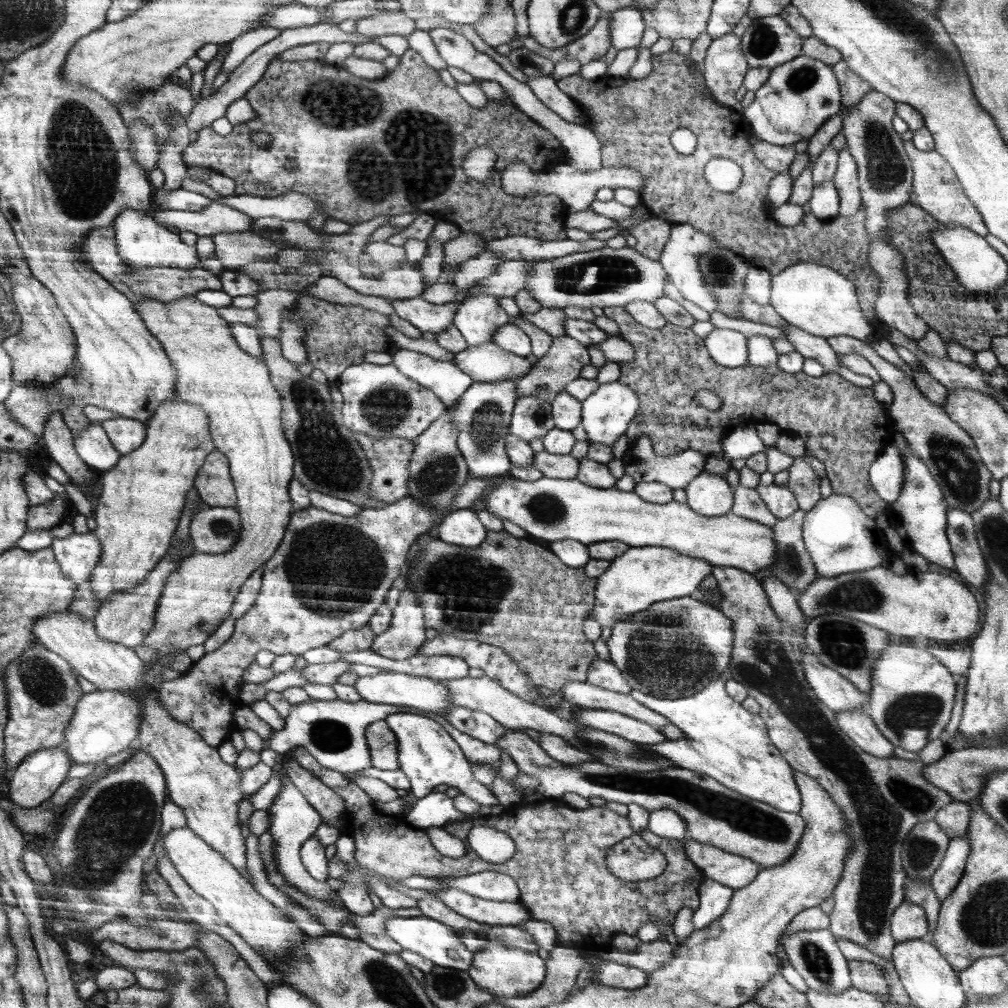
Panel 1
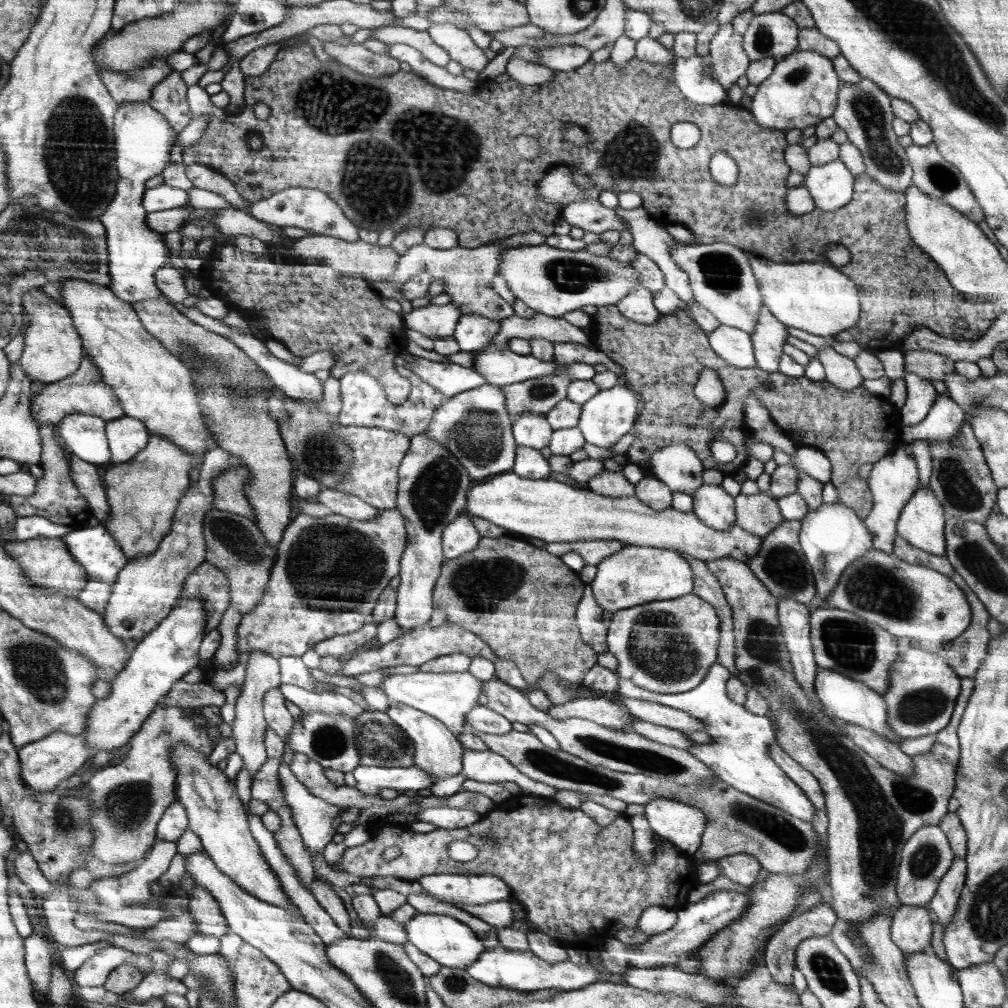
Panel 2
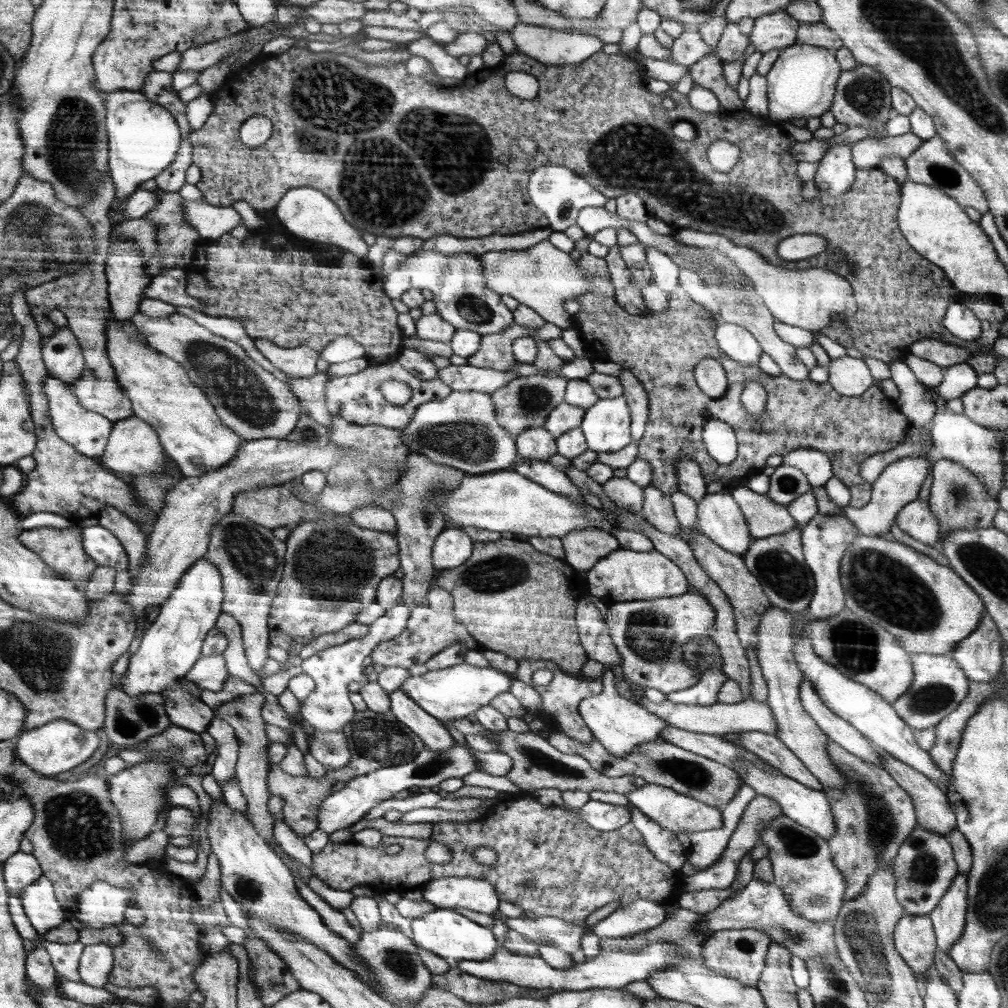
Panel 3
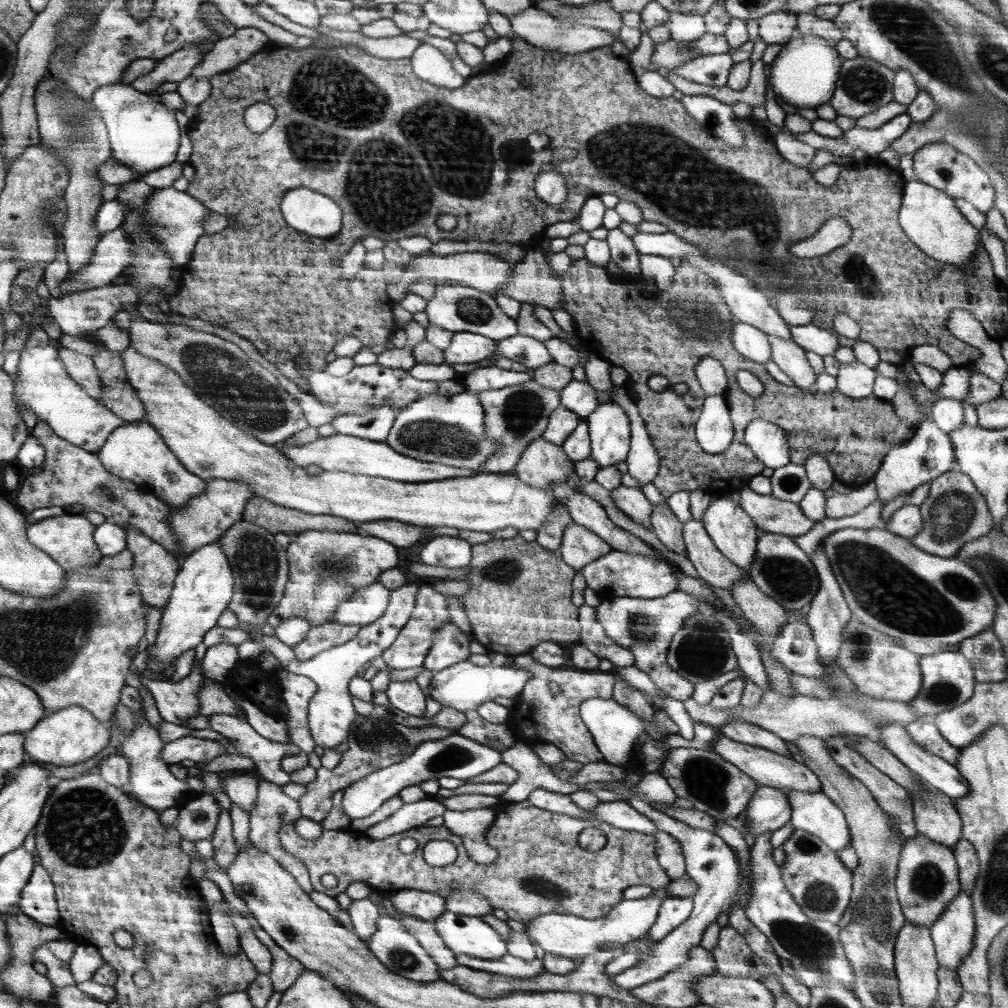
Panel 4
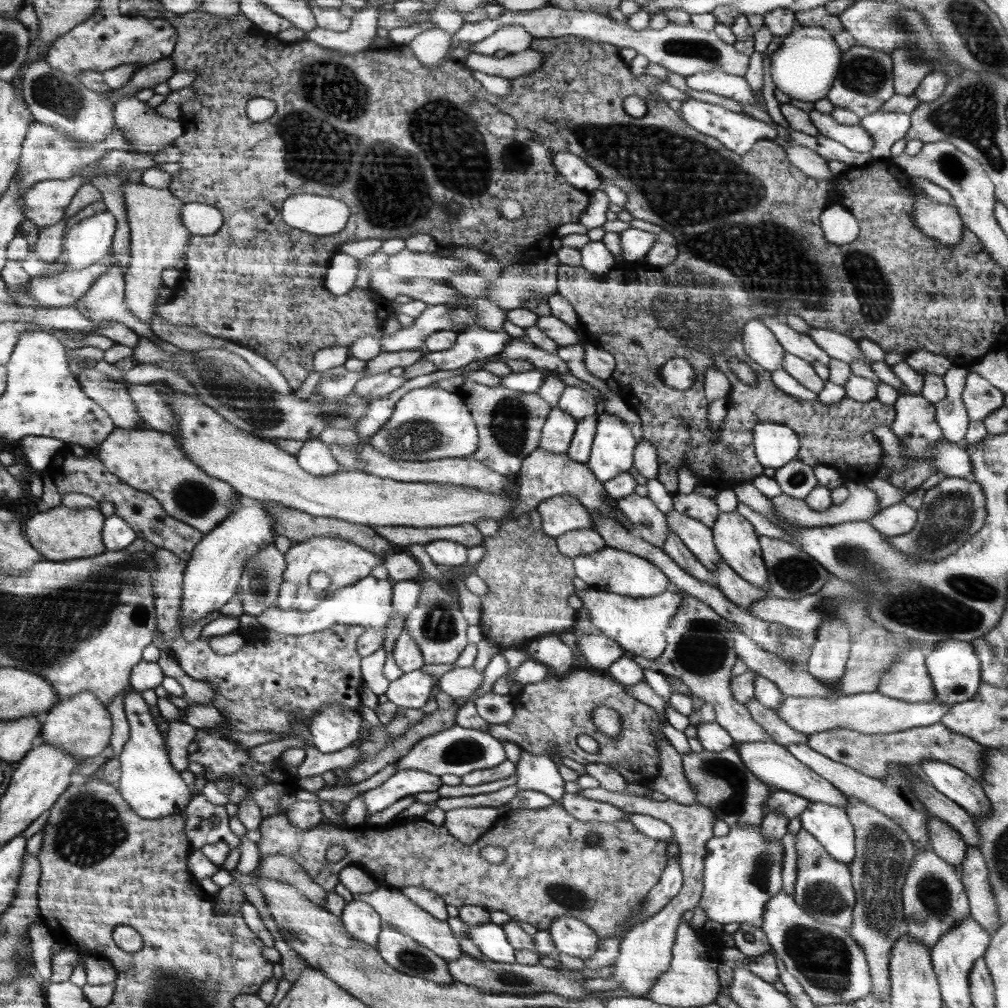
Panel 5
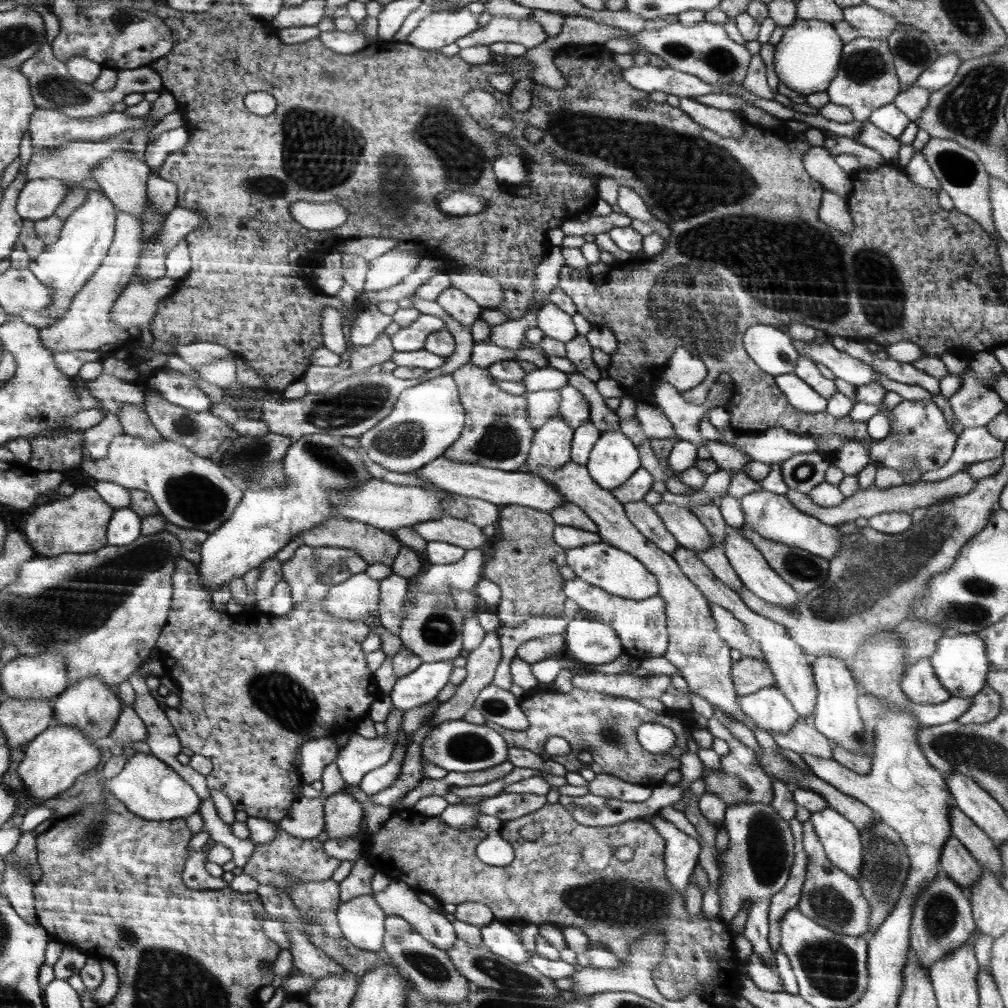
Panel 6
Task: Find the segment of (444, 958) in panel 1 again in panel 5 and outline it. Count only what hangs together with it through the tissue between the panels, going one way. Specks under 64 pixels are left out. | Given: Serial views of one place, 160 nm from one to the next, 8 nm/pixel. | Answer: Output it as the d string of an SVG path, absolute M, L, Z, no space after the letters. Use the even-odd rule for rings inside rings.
M449 916L447 923L459 941L460 938L465 937L473 940L483 956L487 956L490 960L504 963L515 961L515 949L508 943L500 925L492 923L492 921L478 926L467 925L458 916Z

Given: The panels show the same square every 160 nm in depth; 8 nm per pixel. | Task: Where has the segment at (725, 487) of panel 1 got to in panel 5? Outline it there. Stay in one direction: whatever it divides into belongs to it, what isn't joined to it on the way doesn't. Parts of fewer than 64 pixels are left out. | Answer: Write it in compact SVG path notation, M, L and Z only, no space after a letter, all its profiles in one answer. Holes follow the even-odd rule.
M730 512L730 514L720 513L720 516L716 517L716 522L714 522L711 530L715 548L723 561L725 561L734 572L737 572L743 580L769 593L770 578L764 565L761 547L759 546L759 537L756 535L752 524L736 512Z

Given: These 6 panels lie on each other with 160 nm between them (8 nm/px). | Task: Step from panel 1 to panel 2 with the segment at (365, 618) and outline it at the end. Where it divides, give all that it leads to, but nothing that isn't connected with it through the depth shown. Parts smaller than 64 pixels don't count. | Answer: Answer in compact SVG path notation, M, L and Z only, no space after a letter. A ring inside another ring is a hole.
M396 508L381 509L380 512L374 520L362 522L338 514L318 518L305 513L293 518L285 529L284 539L276 547L278 562L271 569L266 594L254 610L241 615L235 644L240 655L254 650L267 652L276 659L282 656L302 657L315 644L336 635L357 631L367 623L388 582L399 576L401 559L408 547L405 517ZM157 705L138 734L130 739L126 756L114 764L98 769L85 782L84 788L93 800L93 818L90 821L96 833L96 840L92 842L94 858L114 866L142 860L154 844L158 820L176 800L173 748L178 743L186 743L204 756L212 754L214 744L221 738L219 727L223 720L220 707L187 707L187 710L197 712L205 720L205 727L197 723L183 707Z

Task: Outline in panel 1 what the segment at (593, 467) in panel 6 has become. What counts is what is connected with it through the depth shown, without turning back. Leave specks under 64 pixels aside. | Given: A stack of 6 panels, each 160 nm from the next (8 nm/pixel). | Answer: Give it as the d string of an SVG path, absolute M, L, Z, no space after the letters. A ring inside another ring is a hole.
M620 381L598 385L595 391L583 401L584 409L581 411L582 426L590 442L600 442L612 446L622 434L629 430L640 408L640 398L637 393Z

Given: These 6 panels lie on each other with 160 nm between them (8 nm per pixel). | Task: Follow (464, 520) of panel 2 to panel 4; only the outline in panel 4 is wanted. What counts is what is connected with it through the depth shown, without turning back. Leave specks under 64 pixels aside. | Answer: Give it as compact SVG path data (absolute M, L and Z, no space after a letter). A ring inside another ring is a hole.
M443 531L422 548L420 560L426 565L449 569L469 567L473 560L472 549L468 541L449 536Z

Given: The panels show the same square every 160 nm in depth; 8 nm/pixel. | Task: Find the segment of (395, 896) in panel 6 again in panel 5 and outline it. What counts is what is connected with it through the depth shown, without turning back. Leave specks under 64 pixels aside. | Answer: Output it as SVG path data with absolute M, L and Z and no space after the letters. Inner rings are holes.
M380 885L374 892L353 894L353 898L373 905L384 923L389 923L397 929L401 929L402 932L412 936L414 940L425 945L426 948L432 949L438 956L445 957L447 961L460 958L462 952L459 939L454 936L447 921L438 920L438 918L434 918L434 916L422 910L417 904L408 900L408 897L404 896L398 887Z

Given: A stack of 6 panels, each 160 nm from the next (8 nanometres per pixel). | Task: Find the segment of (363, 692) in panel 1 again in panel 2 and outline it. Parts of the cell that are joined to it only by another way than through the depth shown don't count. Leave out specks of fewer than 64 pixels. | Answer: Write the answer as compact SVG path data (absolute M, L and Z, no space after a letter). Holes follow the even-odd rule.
M414 672L410 674L390 675L381 682L379 689L392 702L406 704L426 712L430 716L441 720L455 736L464 732L465 720L469 710L479 704L479 698L483 691L483 682L473 674L467 672L446 672L440 674Z

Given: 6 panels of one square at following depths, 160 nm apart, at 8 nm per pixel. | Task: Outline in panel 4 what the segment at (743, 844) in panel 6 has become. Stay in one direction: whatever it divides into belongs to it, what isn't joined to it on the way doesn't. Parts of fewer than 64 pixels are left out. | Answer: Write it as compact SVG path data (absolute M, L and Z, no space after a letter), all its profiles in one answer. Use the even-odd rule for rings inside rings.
M629 798L627 801L638 812L642 812L656 821L660 830L676 837L676 840L681 844L681 852L685 858L685 872L699 886L692 896L693 909L691 915L670 934L659 940L657 945L653 946L653 957L612 976L612 980L618 986L630 991L637 986L666 976L669 972L676 970L683 962L686 962L689 959L690 950L700 944L706 927L710 926L712 922L716 922L721 912L727 911L729 915L734 905L745 909L745 904L749 902L749 894L753 887L753 875L751 860L747 864L741 864L741 860L738 860L733 848L730 848L727 842L715 832L692 828L689 824L682 823L666 813L652 808L640 798Z

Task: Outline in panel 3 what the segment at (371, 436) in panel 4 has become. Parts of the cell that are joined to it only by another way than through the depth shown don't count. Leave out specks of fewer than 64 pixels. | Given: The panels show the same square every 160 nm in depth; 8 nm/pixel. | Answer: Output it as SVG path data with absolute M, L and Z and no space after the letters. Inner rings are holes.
M317 371L309 377L289 377L289 391L293 393L298 400L301 400L301 406L307 410L307 413L313 419L316 419L321 425L325 425L328 432L331 428L331 415L326 408L325 385L331 381L326 373Z

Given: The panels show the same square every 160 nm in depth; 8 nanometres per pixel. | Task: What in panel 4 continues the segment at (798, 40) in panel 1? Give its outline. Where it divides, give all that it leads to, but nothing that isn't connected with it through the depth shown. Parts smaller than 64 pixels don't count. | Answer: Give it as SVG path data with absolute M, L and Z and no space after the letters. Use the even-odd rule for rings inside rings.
M776 11L758 19L759 37L766 45L788 43L797 34L797 15L790 11Z

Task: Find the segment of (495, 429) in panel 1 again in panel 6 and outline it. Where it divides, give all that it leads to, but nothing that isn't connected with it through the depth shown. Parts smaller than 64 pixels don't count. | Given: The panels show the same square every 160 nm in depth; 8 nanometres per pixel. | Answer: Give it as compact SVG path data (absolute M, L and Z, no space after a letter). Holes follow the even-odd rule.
M442 375L404 389L390 414L357 439L371 461L388 470L407 473L420 470L426 463L444 456L464 428L465 409L456 380L452 375Z

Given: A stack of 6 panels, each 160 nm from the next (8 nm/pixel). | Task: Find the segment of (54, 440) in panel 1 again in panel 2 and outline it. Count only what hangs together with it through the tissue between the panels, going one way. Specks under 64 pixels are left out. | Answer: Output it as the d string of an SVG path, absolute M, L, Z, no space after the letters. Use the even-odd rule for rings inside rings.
M66 448L69 460L70 476L77 491L88 501L94 514L94 521L98 524L106 524L110 520L111 508L106 496L105 488L100 483L100 476L96 472L96 465L82 460L78 455Z

